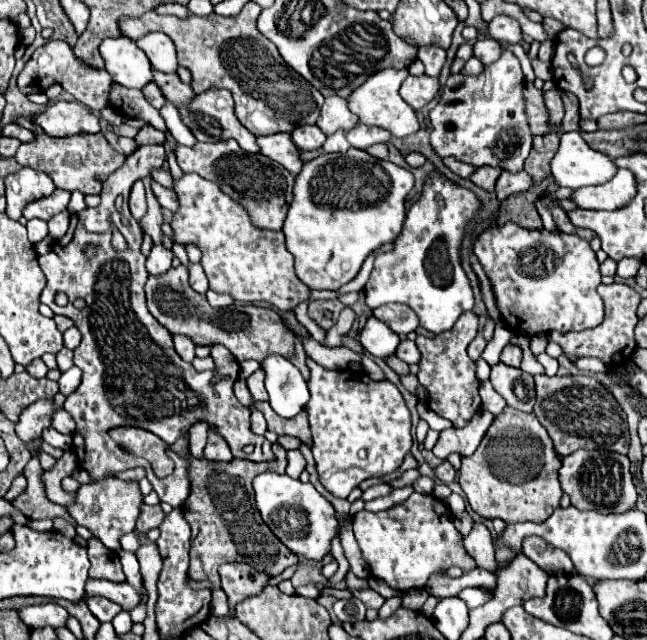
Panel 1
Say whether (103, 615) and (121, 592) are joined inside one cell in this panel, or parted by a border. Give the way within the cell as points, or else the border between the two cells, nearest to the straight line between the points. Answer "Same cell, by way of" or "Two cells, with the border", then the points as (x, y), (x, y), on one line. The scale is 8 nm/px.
Two cells, with the border (86, 598), (95, 597), (96, 595), (106, 597), (106, 599), (121, 605), (121, 610)

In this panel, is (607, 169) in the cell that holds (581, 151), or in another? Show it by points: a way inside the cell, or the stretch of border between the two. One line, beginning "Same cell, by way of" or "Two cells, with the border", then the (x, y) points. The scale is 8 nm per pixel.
Same cell, by way of (592, 166)

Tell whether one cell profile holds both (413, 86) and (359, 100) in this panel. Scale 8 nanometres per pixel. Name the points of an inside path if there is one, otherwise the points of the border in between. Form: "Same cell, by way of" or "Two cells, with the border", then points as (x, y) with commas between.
Two cells, with the border (409, 75), (402, 83), (399, 92), (402, 99), (416, 111)

